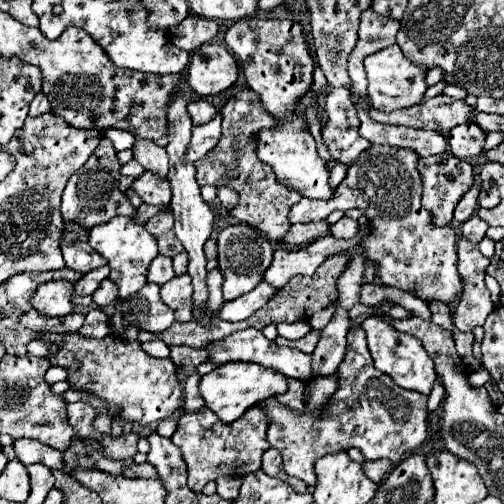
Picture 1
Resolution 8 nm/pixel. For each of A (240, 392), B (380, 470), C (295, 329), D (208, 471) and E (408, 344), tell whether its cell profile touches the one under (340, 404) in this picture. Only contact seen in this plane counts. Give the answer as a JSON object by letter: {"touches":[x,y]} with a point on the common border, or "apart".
{"A":{"touches":[264,399]},"B":{"touches":[380,459]},"C":"apart","D":{"touches":[268,424]},"E":{"touches":[386,373]}}

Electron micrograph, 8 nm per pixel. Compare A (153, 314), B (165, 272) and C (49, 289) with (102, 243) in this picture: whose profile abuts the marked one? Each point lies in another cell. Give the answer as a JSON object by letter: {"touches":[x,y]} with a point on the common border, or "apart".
{"A":{"touches":[135,294]},"B":{"touches":[149,267]},"C":"apart"}

